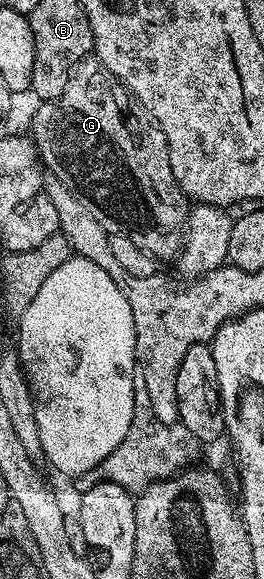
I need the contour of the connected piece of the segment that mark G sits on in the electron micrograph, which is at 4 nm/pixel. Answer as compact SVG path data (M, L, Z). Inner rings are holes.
M94 58L82 60L80 64L71 71L71 77L63 93L52 100L42 101L38 107L39 109L36 110L35 117L31 120L29 135L35 142L35 148L39 151L39 158L44 169L46 169L50 175L56 176L56 178L79 199L81 206L85 206L85 210L89 210L89 214L93 214L93 218L97 218L97 222L101 222L101 226L104 230L111 233L112 236L128 236L133 242L144 245L148 254L154 256L156 261L174 261L183 247L183 238L187 231L189 200L173 176L173 169L169 162L167 139L165 138L163 129L151 119L151 113L137 103L135 97L128 92L127 87L124 86L100 60Z

